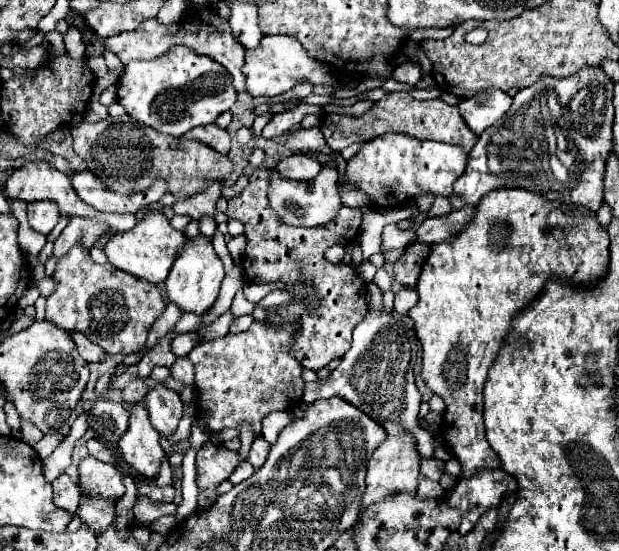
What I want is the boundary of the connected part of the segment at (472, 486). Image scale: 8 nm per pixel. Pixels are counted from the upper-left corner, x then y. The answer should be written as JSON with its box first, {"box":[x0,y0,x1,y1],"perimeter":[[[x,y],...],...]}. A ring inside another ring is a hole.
{"box":[445,469,519,535],"perimeter":[[[481,469],[477,475],[461,479],[457,487],[445,495],[449,507],[455,507],[461,513],[461,535],[467,535],[471,531],[471,525],[477,523],[483,511],[497,507],[499,497],[515,493],[517,489],[519,485],[515,483],[515,477],[503,469]]]}

